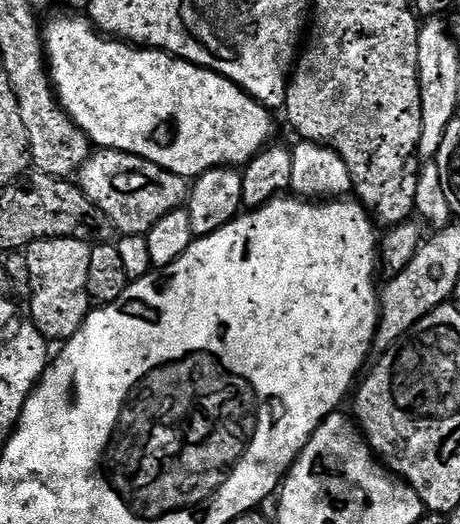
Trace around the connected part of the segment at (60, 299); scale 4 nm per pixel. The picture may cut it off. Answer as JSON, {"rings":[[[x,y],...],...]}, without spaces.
{"rings":[[[43,237],[27,246],[26,253],[28,281],[32,284],[31,320],[47,340],[68,340],[82,327],[94,305],[88,295],[92,245],[77,237]]]}

